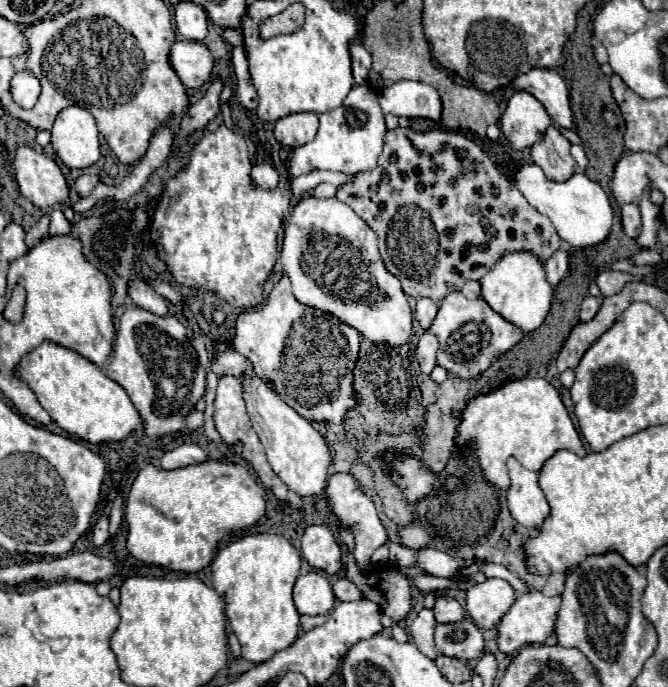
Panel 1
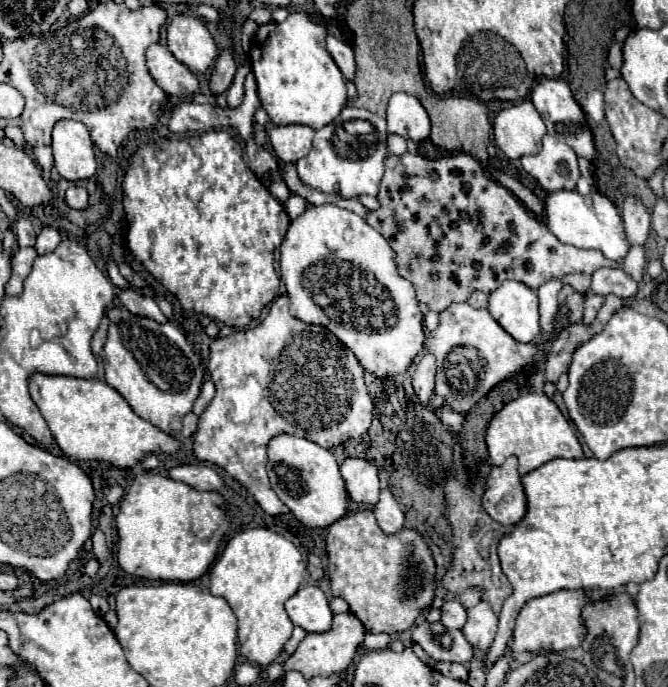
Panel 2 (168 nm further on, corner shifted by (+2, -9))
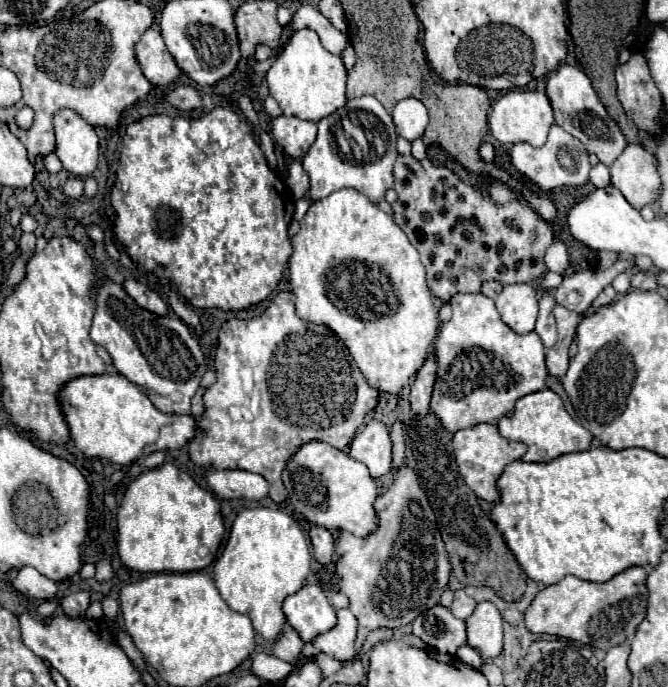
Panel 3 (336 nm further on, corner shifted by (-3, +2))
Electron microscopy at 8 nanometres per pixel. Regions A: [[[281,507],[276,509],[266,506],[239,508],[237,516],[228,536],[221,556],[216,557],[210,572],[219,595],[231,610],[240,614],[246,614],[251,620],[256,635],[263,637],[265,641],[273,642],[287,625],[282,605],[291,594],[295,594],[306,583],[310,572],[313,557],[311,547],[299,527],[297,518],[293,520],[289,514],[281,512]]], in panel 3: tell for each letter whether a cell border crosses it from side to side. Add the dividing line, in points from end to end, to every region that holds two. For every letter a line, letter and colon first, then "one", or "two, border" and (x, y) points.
A: one

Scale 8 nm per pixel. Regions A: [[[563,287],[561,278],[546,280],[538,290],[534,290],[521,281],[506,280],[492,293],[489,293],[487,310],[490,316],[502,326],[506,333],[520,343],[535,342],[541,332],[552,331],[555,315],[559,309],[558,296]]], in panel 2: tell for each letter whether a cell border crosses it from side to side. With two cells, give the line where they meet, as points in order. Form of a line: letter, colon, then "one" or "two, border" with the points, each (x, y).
A: two, border (537, 290), (539, 326), (541, 331)

